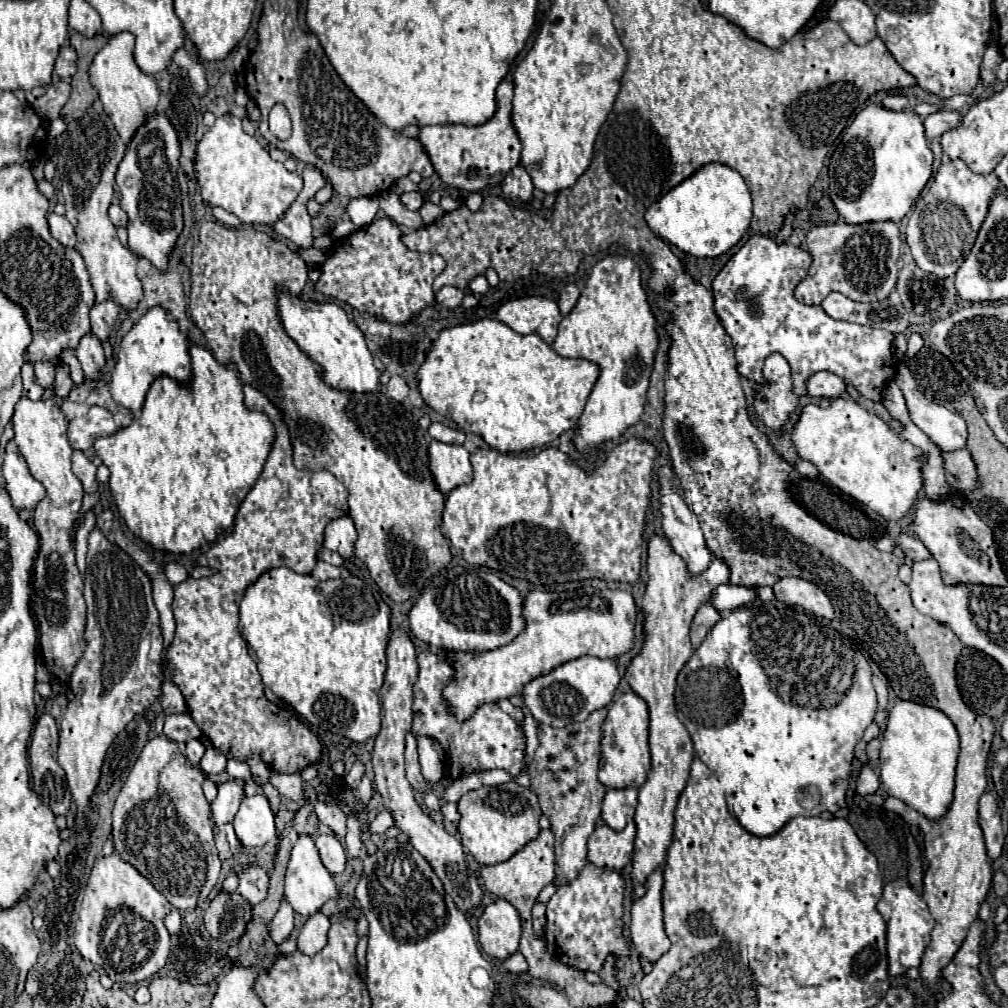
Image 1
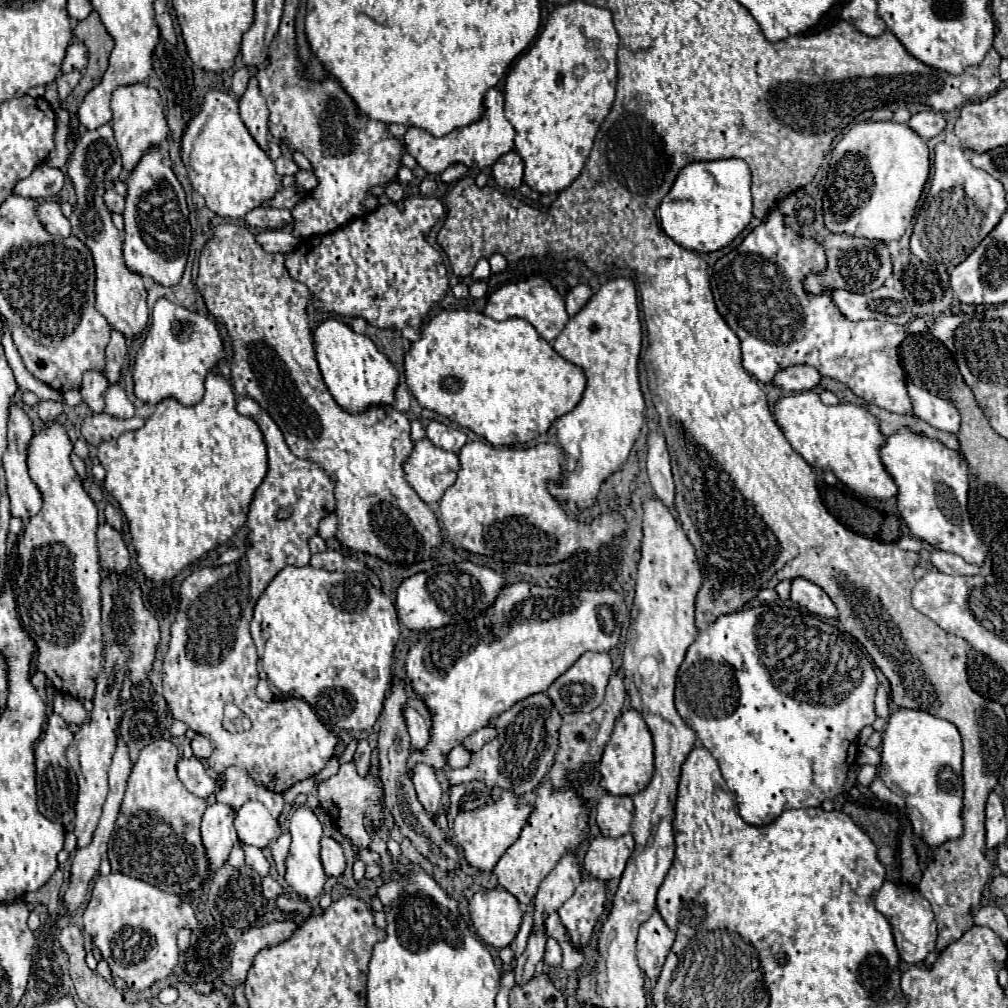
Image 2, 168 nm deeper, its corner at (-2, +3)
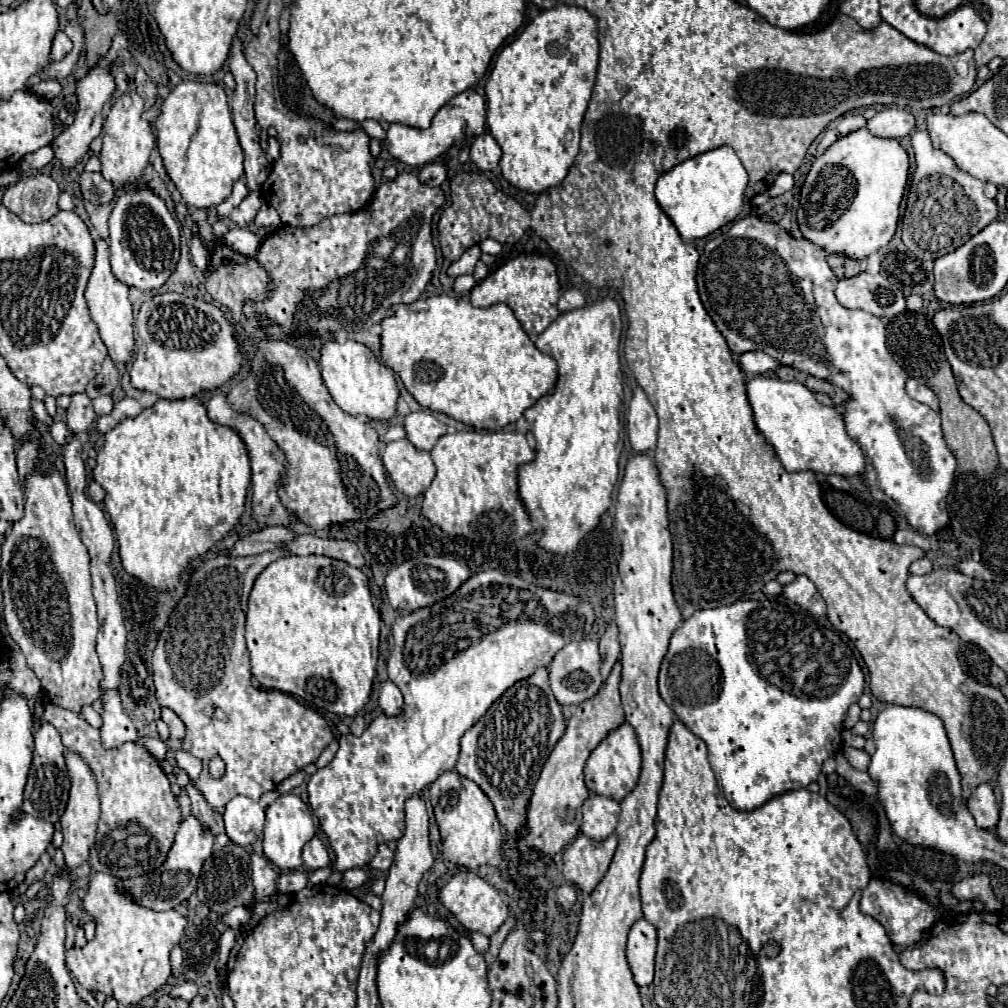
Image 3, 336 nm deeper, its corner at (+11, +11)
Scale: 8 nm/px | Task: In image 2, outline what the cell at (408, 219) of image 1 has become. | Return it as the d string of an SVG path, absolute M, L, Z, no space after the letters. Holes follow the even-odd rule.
M393 181L393 183L389 183L387 185L387 189L385 189L385 195L391 199L391 201L395 201L395 203L399 203L403 197L405 197L405 191L403 191L403 185L401 183L397 183L397 181Z

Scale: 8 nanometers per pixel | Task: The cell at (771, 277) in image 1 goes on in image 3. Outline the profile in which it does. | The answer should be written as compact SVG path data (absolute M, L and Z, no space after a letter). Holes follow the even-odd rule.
M748 213L744 219L736 221L726 233L718 235L716 239L710 239L704 247L706 251L700 255L700 261L698 261L698 293L700 293L700 299L708 311L708 315L712 317L714 325L718 327L718 331L724 335L724 339L728 341L728 347L732 353L736 355L742 355L742 353L748 353L748 351L764 351L768 353L770 357L774 357L776 361L780 361L782 365L790 365L790 367L796 367L804 373L810 373L818 379L826 379L830 381L832 385L844 389L846 393L850 393L852 401L848 405L844 405L844 423L846 423L846 431L848 435L860 445L864 457L866 457L866 473L862 475L864 483L868 483L870 491L874 497L878 499L892 499L896 511L900 511L902 517L906 517L906 521L912 525L912 529L916 529L918 533L922 535L936 535L938 531L942 531L944 527L950 525L950 515L948 515L948 509L946 509L946 495L948 495L948 489L954 481L954 469L956 469L956 457L954 453L946 447L944 439L942 439L942 429L940 429L940 415L936 411L932 411L928 405L922 405L918 403L916 399L908 397L906 391L904 391L904 383L908 379L908 375L902 371L902 367L894 361L894 357L890 355L888 347L886 347L886 327L884 323L880 321L880 317L872 315L872 313L866 313L866 311L854 311L854 309L846 309L842 307L836 297L834 297L834 287L838 283L836 275L832 273L832 269L828 267L826 263L826 251L820 249L818 245L814 245L812 241L808 239L794 239L786 229L782 229L780 225L776 223L764 223L760 217L756 217L754 213Z

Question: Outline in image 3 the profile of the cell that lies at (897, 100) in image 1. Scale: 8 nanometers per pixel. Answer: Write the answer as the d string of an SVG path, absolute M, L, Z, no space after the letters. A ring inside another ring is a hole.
M852 111L852 113L846 113L846 115L842 117L842 121L838 123L836 131L838 131L838 135L844 135L844 133L850 133L852 129L860 129L860 127L864 127L864 125L866 125L864 115L858 113L858 111Z

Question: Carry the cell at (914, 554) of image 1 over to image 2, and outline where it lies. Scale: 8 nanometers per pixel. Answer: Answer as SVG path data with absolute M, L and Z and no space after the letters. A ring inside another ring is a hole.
M933 551L931 553L931 561L933 565L947 574L960 575L978 575L980 574L980 567L966 563L959 555L955 553L947 553L947 551Z

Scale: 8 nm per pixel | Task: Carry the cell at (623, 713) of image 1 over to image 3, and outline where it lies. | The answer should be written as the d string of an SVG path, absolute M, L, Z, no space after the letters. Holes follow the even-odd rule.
M622 723L614 731L610 731L600 741L600 745L590 753L584 767L586 787L596 795L612 797L616 801L622 801L634 789L638 775L640 775L640 745L630 723Z

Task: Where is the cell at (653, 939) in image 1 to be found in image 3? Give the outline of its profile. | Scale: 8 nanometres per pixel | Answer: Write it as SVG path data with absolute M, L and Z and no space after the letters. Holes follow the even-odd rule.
M638 919L628 933L626 957L634 973L634 981L640 987L652 983L654 953L656 953L656 927L646 919Z

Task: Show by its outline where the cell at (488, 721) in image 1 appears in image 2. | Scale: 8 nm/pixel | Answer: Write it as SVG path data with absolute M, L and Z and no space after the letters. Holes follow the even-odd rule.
M491 721L487 727L475 731L473 735L469 735L469 737L463 741L463 747L465 747L467 751L477 751L477 749L483 747L483 743L491 741L495 735L497 735L497 729L493 727L493 721Z

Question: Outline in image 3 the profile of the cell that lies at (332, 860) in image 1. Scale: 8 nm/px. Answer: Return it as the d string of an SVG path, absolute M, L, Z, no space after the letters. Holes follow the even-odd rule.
M312 837L312 839L304 845L304 849L302 849L302 861L304 861L304 867L308 867L308 869L312 869L312 871L330 865L328 851L326 851L324 843L320 841L320 837Z

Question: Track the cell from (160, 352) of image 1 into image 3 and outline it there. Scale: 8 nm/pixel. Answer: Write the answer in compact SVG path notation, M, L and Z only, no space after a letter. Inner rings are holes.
M162 293L144 301L136 317L138 339L130 367L130 383L162 399L184 399L230 381L242 363L234 329L220 307L180 293Z

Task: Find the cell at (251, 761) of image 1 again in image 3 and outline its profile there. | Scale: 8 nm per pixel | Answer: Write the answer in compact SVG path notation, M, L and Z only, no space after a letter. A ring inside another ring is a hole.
M236 795L226 803L224 823L230 841L248 849L262 837L264 809L250 797Z

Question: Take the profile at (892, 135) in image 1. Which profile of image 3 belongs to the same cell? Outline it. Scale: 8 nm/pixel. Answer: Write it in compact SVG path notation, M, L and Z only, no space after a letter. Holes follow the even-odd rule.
M866 127L852 131L834 141L816 161L802 185L798 225L804 237L820 245L826 253L844 253L848 257L864 259L880 247L888 245L896 233L898 207L904 197L904 189L910 173L910 157L898 139L876 137Z

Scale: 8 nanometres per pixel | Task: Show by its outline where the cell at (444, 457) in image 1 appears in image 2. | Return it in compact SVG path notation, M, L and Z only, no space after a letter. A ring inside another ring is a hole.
M421 439L405 459L403 471L415 493L427 505L435 505L443 497L445 489L455 483L459 459L457 453L439 449L429 439Z

